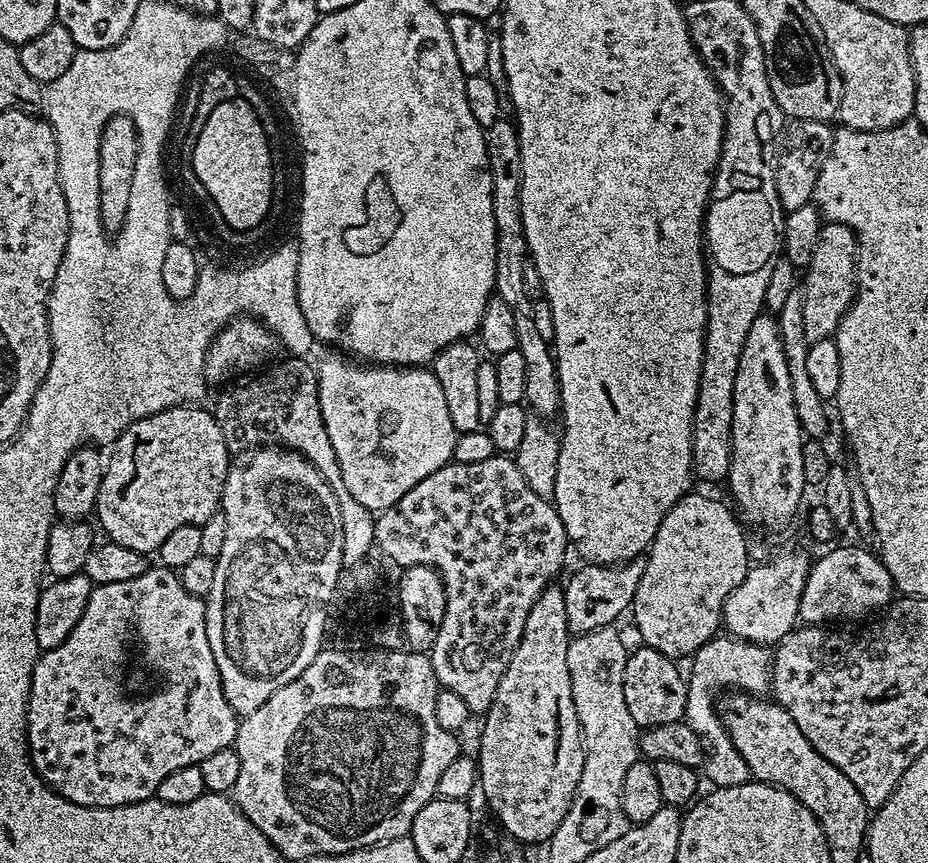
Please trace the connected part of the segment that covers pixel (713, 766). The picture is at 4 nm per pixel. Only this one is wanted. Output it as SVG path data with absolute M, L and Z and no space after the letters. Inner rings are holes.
M717 634L708 640L691 657L692 676L687 677L688 701L684 711L684 720L688 725L701 736L704 743L704 763L702 765L702 776L705 781L709 780L709 785L717 788L729 788L730 786L742 786L749 783L750 773L746 762L742 762L742 754L734 746L734 742L728 737L728 731L724 729L724 723L720 720L717 709L714 707L714 696L712 691L715 688L720 690L743 690L749 694L760 694L772 683L772 652L763 644L751 644L745 640L737 640L727 634Z

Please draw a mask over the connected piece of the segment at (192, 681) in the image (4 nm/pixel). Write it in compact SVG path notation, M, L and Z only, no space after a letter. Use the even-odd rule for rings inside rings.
M152 566L148 571L138 574L138 578L95 585L86 608L82 610L82 616L69 637L60 646L41 651L40 657L36 659L28 695L28 755L32 757L32 765L45 784L62 798L78 806L113 808L153 799L162 778L174 774L174 770L182 770L182 766L200 765L217 750L233 747L237 727L238 713L226 700L222 678L214 660L214 650L210 648L210 638L206 636L205 601L190 594L190 590L182 586L179 575L171 568Z

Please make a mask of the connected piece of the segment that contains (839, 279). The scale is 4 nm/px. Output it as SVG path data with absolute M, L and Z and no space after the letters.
M821 223L814 254L802 276L802 315L806 321L806 338L809 344L827 336L835 337L836 328L855 300L857 251L856 233L850 226Z

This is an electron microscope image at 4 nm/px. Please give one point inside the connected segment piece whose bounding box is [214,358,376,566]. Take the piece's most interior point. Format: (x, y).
(281, 407)

